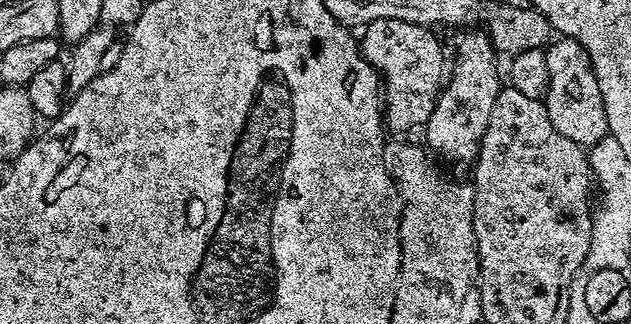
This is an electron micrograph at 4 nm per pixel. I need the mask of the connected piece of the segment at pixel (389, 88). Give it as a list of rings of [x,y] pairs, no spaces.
[[[376,19],[361,33],[362,56],[378,73],[384,90],[385,128],[391,134],[406,133],[409,129],[421,130],[438,106],[438,96],[442,94],[444,74],[448,69],[448,57],[446,61],[442,45],[434,34],[437,32],[404,19]]]

